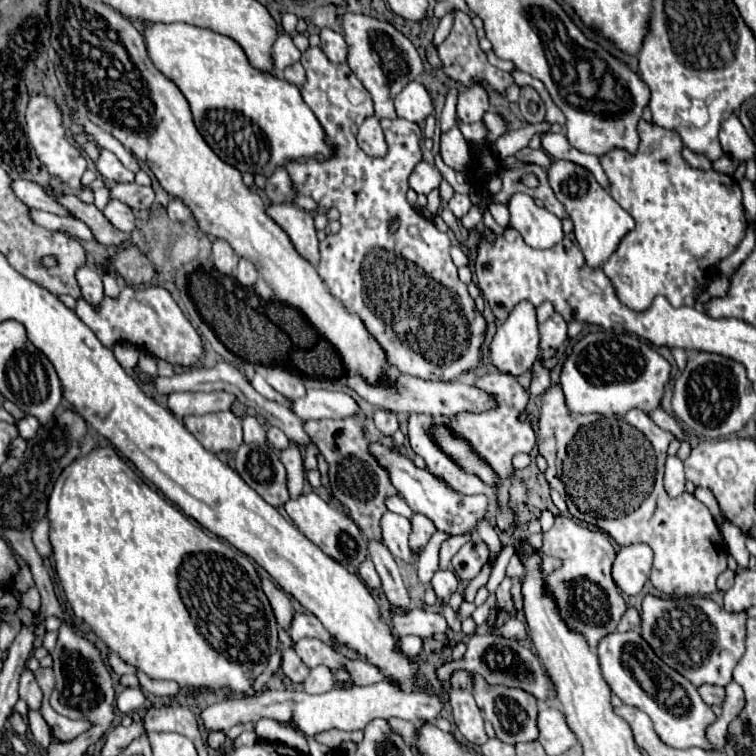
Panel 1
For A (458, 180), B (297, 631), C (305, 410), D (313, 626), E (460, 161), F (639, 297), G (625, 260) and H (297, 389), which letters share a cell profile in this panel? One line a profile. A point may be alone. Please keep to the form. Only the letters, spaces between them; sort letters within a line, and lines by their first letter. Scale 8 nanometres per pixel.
A
B D
C
E
F G
H

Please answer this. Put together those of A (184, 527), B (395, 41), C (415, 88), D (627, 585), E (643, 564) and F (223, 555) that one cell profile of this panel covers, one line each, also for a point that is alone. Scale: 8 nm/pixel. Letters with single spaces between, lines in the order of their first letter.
A F
B
C
D E

